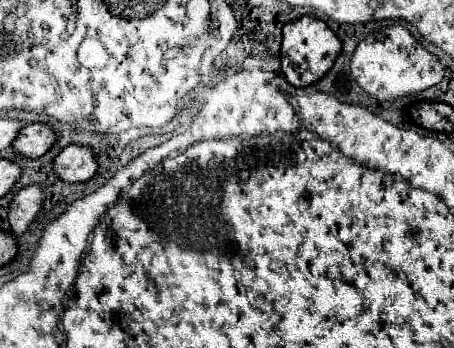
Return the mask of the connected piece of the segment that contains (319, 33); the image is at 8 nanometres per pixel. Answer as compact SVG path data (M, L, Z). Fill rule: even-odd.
M303 16L303 18L283 26L281 70L287 78L287 82L293 84L295 88L305 88L305 86L321 80L331 70L331 66L333 66L339 52L341 52L341 40L319 18Z

